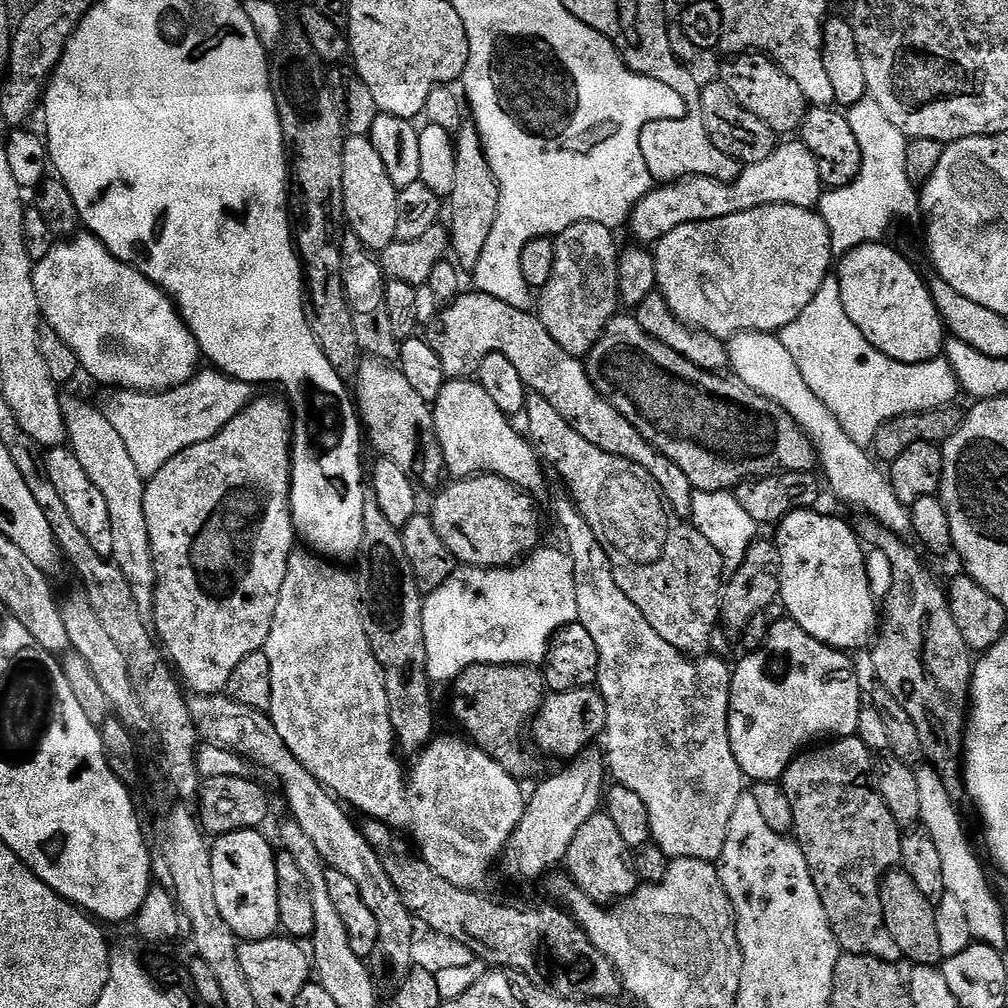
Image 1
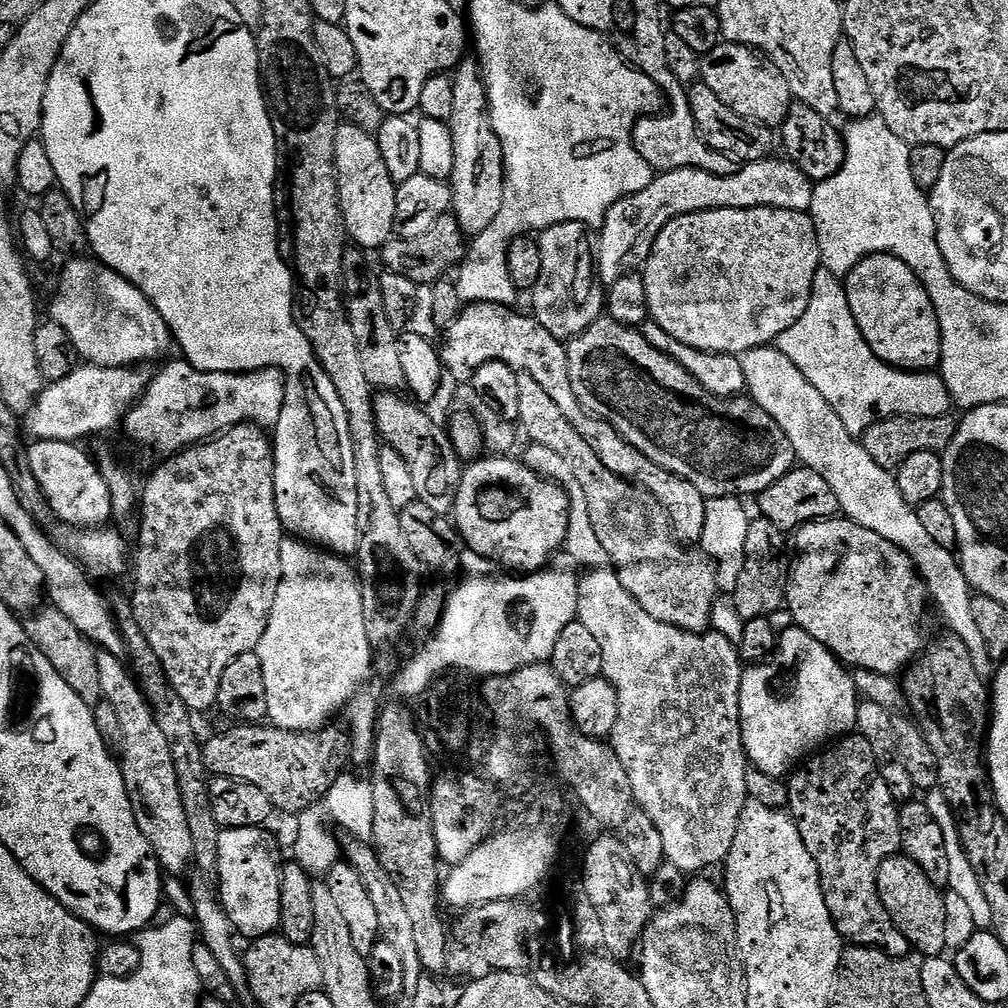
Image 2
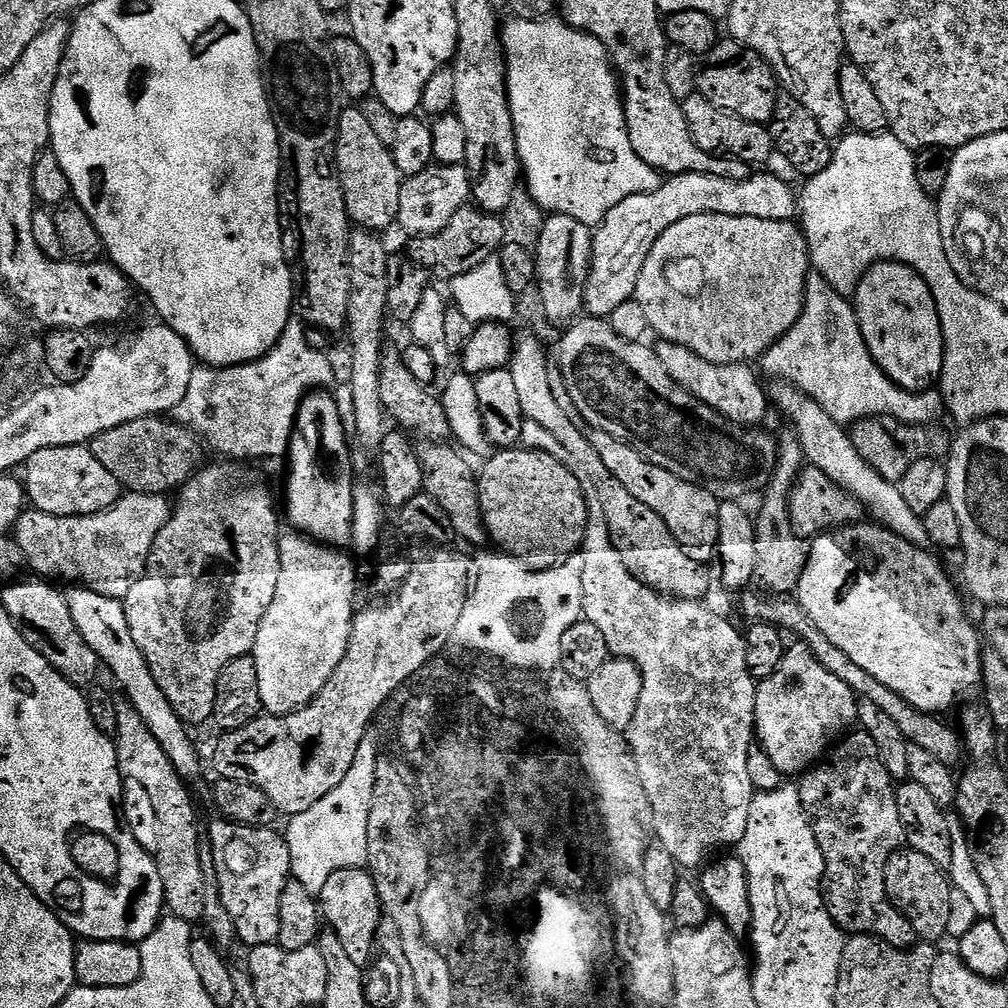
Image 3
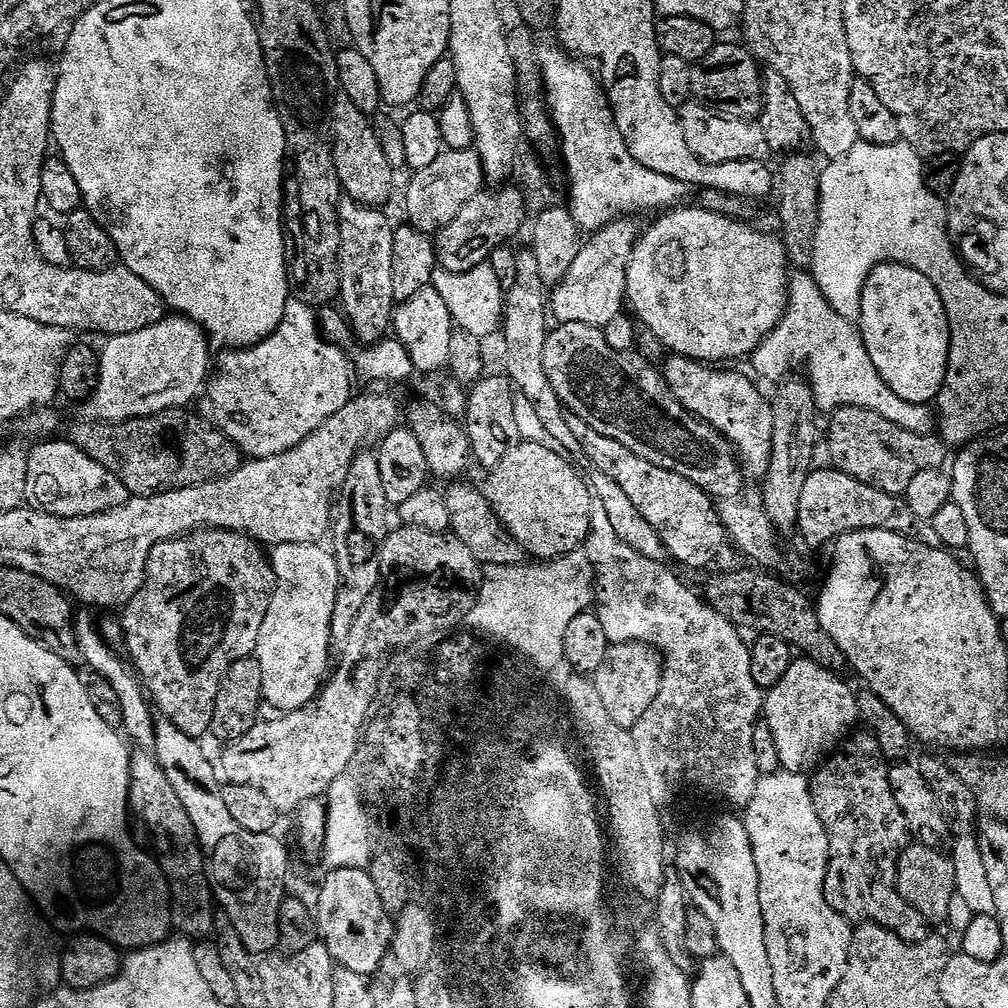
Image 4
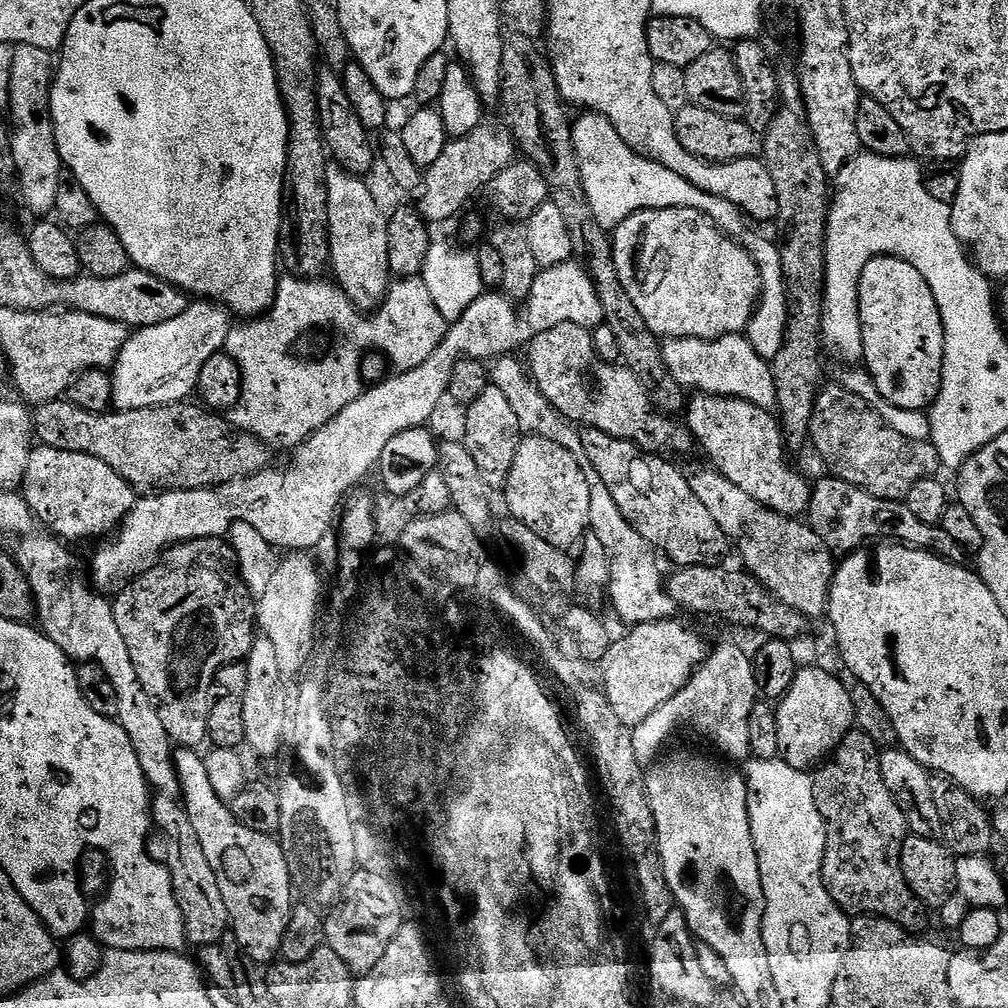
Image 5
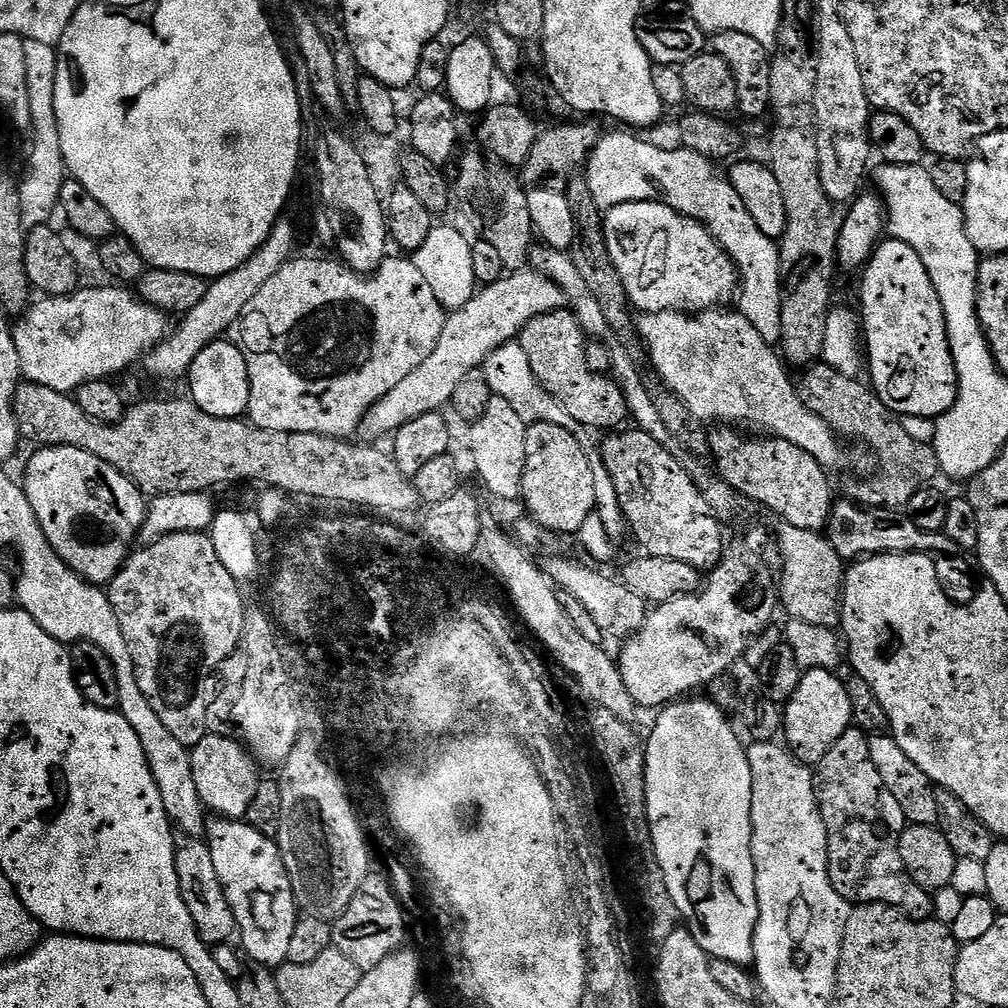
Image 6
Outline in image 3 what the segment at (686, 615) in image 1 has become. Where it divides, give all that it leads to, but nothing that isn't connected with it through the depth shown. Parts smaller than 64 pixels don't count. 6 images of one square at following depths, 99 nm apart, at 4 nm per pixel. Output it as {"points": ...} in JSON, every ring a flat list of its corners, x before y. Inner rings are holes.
{"points":[[528,332,515,337,512,358,507,369,514,378,514,390,518,394,518,402,522,402,525,421,532,423,533,420,542,431,549,432,560,443,559,451,583,473,586,480,588,475,587,483,590,488,592,483,592,488,600,499,599,511,608,526,608,535,612,537,612,547,620,553,628,567,639,574,645,584,649,584,661,594,681,600,700,600,708,588,708,576,704,573,705,565,693,560,676,543,666,522,662,522,662,518,658,518,658,514,654,514,650,506,642,506,642,502,638,502,638,498,634,498,634,494,630,494,630,490,626,490,626,486,619,484,610,474,610,470,606,470,602,458,598,458,594,446,590,446,590,442,584,436,584,428,577,421,566,418,566,410,558,406,554,390,550,390,550,362,547,360,538,337,531,336]]}

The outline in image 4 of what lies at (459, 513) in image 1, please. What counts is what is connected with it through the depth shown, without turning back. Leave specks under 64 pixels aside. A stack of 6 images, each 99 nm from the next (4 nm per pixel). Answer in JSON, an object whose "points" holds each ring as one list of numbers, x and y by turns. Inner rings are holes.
{"points":[[517,442,508,451,506,458,502,458,502,462,498,462,498,466,487,473,486,495,494,514,498,514,506,530,510,530,510,534,523,546,525,553,540,562,559,560,561,556,577,551,592,531,594,493,589,481,583,480,576,473,576,468,568,461,571,459,567,455,561,454,555,447,552,448,547,448,544,442]]}

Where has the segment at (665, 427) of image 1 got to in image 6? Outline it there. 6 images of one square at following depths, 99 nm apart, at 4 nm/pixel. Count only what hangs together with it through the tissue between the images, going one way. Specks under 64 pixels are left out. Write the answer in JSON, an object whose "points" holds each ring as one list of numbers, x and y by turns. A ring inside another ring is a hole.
{"points":[[571,311,551,312,531,320,524,331,520,333,518,342,522,346,522,350,526,350,526,358,530,358,530,370,534,370,534,378,538,378,541,386,555,398,562,410,566,410,566,414,570,414,570,418,574,418,574,422,580,424,581,429,612,428,608,430,616,430,619,429,616,427,623,420,627,421,629,419,628,403,622,394,622,390,616,385,615,379,588,369,586,337]]}

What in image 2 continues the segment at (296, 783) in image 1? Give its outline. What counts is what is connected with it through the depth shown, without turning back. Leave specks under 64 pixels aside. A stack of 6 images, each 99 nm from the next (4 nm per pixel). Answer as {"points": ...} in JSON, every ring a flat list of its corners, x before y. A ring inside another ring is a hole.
{"points":[[352,842,346,848,347,863,352,865,354,870,358,870,358,878,362,878,362,886,366,887,366,892,373,903,374,910,377,911,379,934,381,941,391,945,401,957,404,969,403,997,412,999,418,990,418,982,424,975,423,968,418,956,418,950,413,937,411,919,407,915,407,909,399,895,397,887,390,879,390,874,382,867,382,862,378,862,376,849,364,842]]}

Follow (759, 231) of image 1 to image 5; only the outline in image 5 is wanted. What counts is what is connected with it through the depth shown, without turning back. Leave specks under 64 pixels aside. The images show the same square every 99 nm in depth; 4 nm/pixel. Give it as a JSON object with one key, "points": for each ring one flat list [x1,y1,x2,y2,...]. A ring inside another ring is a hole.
{"points":[[689,208,635,212,614,229,611,238,618,278,622,278,622,286,626,286,630,302,634,302,634,310,642,314,655,336,668,340,717,340,743,333,756,315,756,305,760,302,760,271,752,253,731,236,724,235,706,214]]}

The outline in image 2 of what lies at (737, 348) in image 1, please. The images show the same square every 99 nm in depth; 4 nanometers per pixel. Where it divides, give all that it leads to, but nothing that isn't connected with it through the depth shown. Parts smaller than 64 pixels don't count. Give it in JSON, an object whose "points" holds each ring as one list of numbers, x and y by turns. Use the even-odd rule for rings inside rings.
{"points":[[775,346,755,348,739,357,744,375,744,387,747,395,778,426,782,426,782,434,790,438,790,446,794,450,797,461,803,467,814,470,814,474,822,474,834,490,834,498,838,498,840,512,858,526,866,526,866,530,874,530,878,538,886,538,912,560,927,595,936,603,942,619,948,623,947,631,957,636,966,646,970,654,970,662,974,662,974,670,985,678,994,672,994,661,988,652,986,642,982,642,982,634,974,623,972,606,973,590,966,582,966,574,960,568,957,553,951,548,938,546,930,534,926,534,916,508,902,498,902,490,898,490,895,475,889,469,878,466,870,454,866,454,863,443,842,426,842,418,834,414,830,402,810,386,806,374,786,358]]}

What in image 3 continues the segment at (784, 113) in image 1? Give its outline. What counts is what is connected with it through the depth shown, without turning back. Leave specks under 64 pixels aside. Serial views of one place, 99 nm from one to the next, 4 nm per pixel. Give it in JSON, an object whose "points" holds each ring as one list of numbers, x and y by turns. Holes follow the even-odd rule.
{"points":[[731,38,717,42,709,52,701,55,696,70,696,90,714,106,733,112,746,122,767,125,774,114,778,81,776,73,754,50,745,48]]}

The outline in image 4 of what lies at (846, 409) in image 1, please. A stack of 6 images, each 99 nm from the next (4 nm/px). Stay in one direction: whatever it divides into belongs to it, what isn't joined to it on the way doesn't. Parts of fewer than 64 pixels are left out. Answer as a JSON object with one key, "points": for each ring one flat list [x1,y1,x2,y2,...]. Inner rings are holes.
{"points":[[809,290,809,292,793,291,788,298,788,312,790,315,785,314,780,319,779,326,752,351,750,363,752,363,753,370,751,369,751,371,761,381,763,381,762,379,773,380,773,382,787,380,795,373,792,372,795,368,800,368,803,364,808,364,806,379,810,387,812,387,817,409,821,413,831,414,838,408,858,406,866,410,874,410,880,415,880,419,885,425,899,428,902,432,918,434,919,436,933,435,934,416,933,413,932,416,928,413,930,411,929,405,902,402,902,398,898,398,898,394,894,394,894,390,890,390,890,386,886,386,886,382,882,382,878,370,874,370,874,362,870,362,870,354,866,354,866,346,864,345,864,339,862,338,859,327,853,321,842,318,842,314,838,314,838,310,829,308,827,302,824,301,823,294,815,290],[815,312,826,313,824,324,795,324,791,320,791,316,796,320,804,320,807,316,814,315]]}

